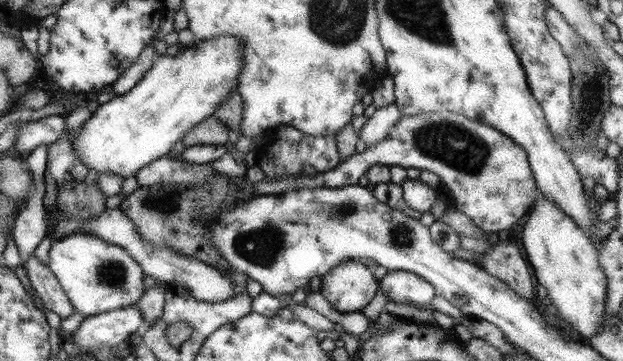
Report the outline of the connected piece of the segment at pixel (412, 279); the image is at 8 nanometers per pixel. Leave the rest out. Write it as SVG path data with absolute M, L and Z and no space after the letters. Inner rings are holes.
M402 270L389 271L379 281L379 285L380 289L388 295L388 301L398 305L416 305L426 309L426 305L430 304L437 294L428 281Z

